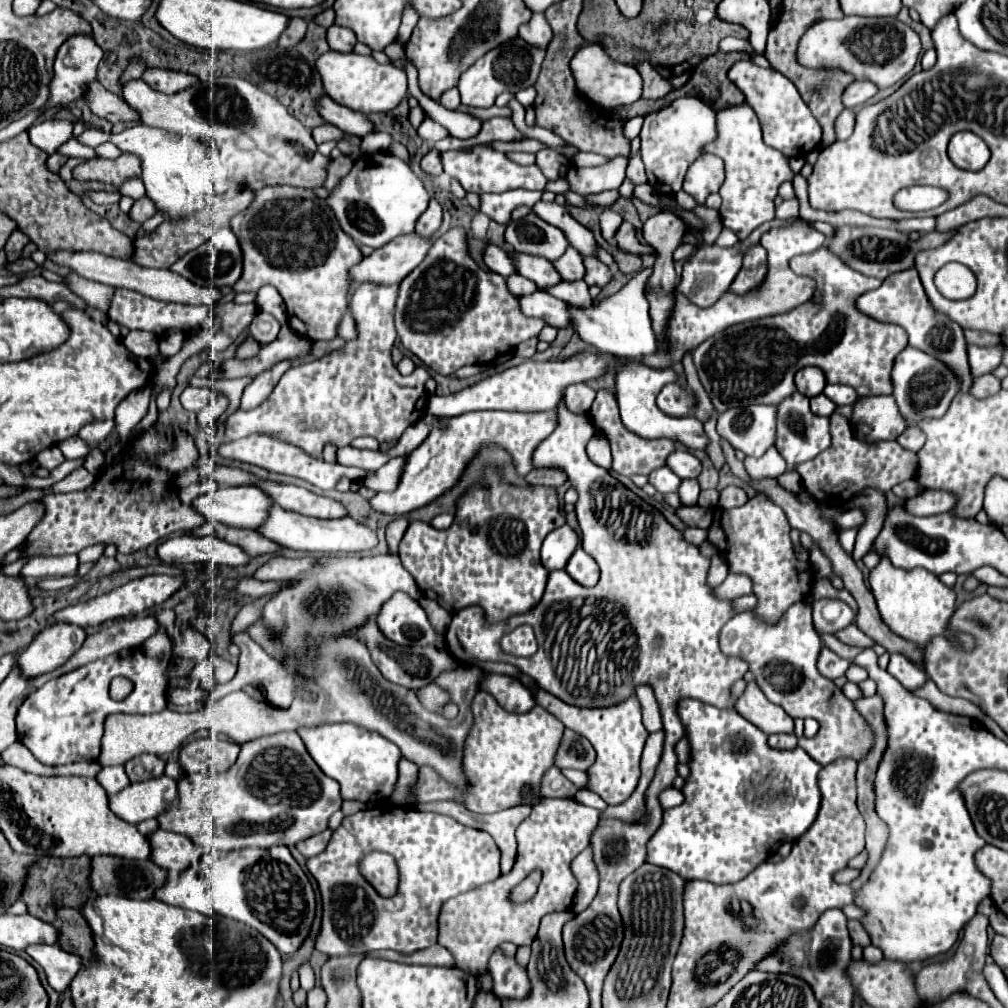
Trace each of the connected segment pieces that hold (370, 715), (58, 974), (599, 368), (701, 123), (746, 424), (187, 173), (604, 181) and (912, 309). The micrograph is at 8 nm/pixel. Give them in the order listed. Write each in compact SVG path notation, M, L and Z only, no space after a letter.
M337 639L335 643L323 645L323 655L317 665L305 665L307 687L317 695L315 703L305 703L301 699L293 701L289 709L277 709L267 701L257 701L242 690L233 691L219 701L213 701L205 707L205 725L211 733L221 733L231 737L235 743L245 743L263 735L273 735L279 731L295 731L301 725L315 723L337 723L347 721L355 723L367 731L377 731L391 743L401 749L401 755L413 761L417 767L435 769L445 781L461 785L461 791L467 789L467 779L463 771L463 749L465 739L473 727L471 703L481 691L481 681L485 671L477 665L461 665L455 671L447 671L435 679L435 683L451 691L451 701L459 705L459 715L455 719L443 719L423 711L419 701L415 701L413 691L389 683L377 665L371 659L367 647L357 639Z
M31 945L27 953L45 969L47 981L57 993L65 993L73 977L85 967L79 955L71 955L59 945Z
M583 351L571 359L565 361L525 361L517 367L493 373L475 385L447 395L431 395L427 399L427 413L437 417L457 417L471 411L483 411L483 409L507 409L507 411L547 411L555 409L563 397L563 391L573 383L583 383L589 379L595 379L603 375L605 367L611 367L613 361L607 361L603 355L595 355L591 351Z
M681 97L669 107L645 117L641 129L641 159L645 163L649 185L659 195L675 195L681 191L685 171L689 165L703 155L703 147L717 139L715 111L707 107L701 99Z
M735 407L717 417L717 433L745 455L761 457L775 443L777 407Z
M133 125L131 129L117 134L87 129L78 137L78 141L92 148L109 141L121 151L137 155L141 159L141 179L147 195L155 201L157 209L165 211L171 219L179 219L203 209L209 201L209 195L213 195L213 185L221 167L219 147L215 143L203 143L195 137L149 125Z
M617 155L609 163L599 165L599 167L571 167L571 171L565 175L571 191L579 195L589 195L589 193L599 193L605 189L619 189L619 185L625 179L625 169L627 169L627 157Z
M907 269L907 271L899 271L895 275L889 275L879 289L857 297L855 307L875 321L893 323L893 325L903 327L909 335L909 345L943 361L951 369L951 373L961 381L959 391L969 393L973 375L971 375L969 363L967 363L967 343L963 337L963 329L931 307L927 295L923 291L923 285L919 281L917 269Z

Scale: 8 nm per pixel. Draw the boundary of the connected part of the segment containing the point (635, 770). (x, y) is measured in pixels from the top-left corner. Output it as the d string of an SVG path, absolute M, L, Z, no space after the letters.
M539 689L535 693L535 701L543 709L547 709L551 715L555 715L559 721L563 721L563 725L567 729L571 729L575 733L583 733L583 737L587 737L591 741L591 745L595 747L597 759L593 763L593 767L589 769L589 777L591 777L589 789L595 791L597 795L601 795L601 799L607 805L619 805L619 803L627 801L639 783L639 777L641 777L639 759L641 759L645 739L649 735L641 723L641 703L639 703L637 695L631 695L629 699L621 701L617 705L611 705L611 707L583 709L583 707L567 705L561 699L557 699L555 695Z

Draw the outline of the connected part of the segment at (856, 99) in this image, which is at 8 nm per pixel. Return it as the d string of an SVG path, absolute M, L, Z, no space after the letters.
M855 81L851 83L851 87L847 87L847 93L843 95L843 103L845 107L861 107L865 105L871 97L875 97L879 91L879 87L871 81Z

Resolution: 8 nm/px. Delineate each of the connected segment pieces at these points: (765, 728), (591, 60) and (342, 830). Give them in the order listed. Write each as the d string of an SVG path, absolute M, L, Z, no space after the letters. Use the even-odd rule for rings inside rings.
M755 681L747 683L747 689L737 699L735 709L747 721L759 727L765 735L793 733L793 719L779 705L773 705L771 701L767 701Z
M589 43L583 45L571 59L571 71L573 77L577 81L577 89L589 97L591 101L603 105L603 107L617 107L617 105L629 105L641 99L643 93L643 79L639 75L639 71L631 65L621 65L615 63L605 51L603 47L599 47L597 43Z
M393 803L375 805L371 809L357 811L343 819L343 823L333 831L333 837L327 849L321 855L315 855L307 861L307 869L319 883L323 897L323 923L321 933L317 935L315 949L327 953L329 957L343 957L353 953L367 953L377 949L393 949L399 953L413 953L431 945L437 945L439 937L439 911L447 899L453 899L461 893L467 893L475 887L495 881L499 873L501 851L491 839L489 833L465 827L453 817L417 811L413 807L399 807ZM381 851L391 853L399 867L399 887L397 893L389 899L381 897L375 887L361 875L361 861L367 853Z

